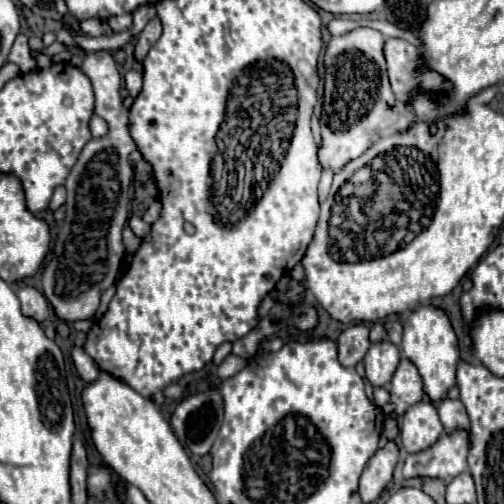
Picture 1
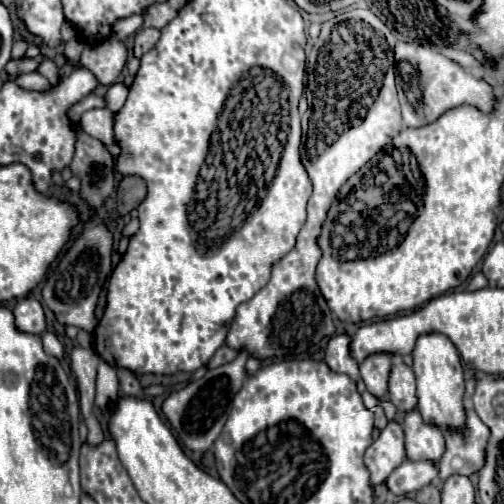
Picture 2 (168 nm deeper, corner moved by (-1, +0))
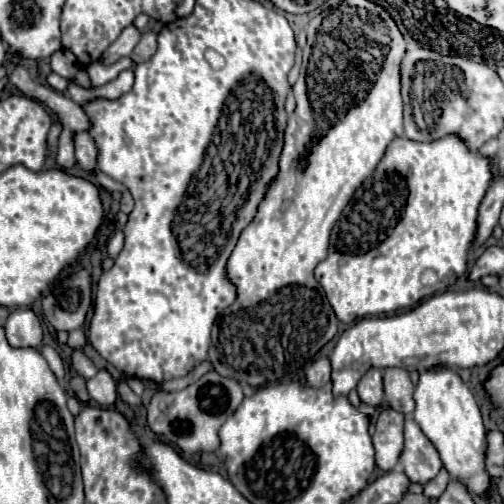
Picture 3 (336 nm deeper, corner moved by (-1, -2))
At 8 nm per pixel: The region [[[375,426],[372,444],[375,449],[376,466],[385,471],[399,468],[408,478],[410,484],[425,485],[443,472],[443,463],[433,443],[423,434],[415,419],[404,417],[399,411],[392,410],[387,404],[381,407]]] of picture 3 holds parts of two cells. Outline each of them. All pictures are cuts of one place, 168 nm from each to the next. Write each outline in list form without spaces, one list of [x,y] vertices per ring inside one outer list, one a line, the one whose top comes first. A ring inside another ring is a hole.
[[[387,404],[381,407],[375,426],[372,444],[375,449],[376,466],[385,471],[399,466],[399,455],[404,446],[404,421],[406,417],[392,410]]]
[[[406,417],[404,421],[404,446],[399,455],[399,468],[410,484],[420,485],[427,484],[443,472],[437,449],[412,417]]]

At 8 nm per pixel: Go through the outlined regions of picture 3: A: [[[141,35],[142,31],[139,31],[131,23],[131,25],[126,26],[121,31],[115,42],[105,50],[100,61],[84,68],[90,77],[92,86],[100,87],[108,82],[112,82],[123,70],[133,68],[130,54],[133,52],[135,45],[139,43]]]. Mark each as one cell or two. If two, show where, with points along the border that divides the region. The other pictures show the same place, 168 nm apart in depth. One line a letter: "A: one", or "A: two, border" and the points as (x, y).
A: two, border (129, 57), (120, 57), (108, 64), (99, 63)

